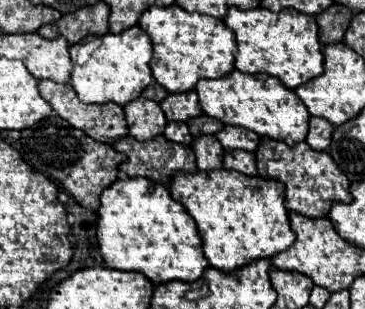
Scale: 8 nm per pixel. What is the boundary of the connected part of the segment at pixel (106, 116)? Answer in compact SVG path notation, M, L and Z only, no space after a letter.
M43 79L39 81L39 93L41 97L53 107L53 111L69 121L73 127L77 129L83 129L89 137L97 139L97 141L105 141L105 143L111 143L113 139L117 137L125 137L129 131L127 131L127 123L125 123L125 115L123 115L123 107L119 107L117 103L103 103L103 105L89 105L89 103L83 103L73 87L69 83L55 83L55 81L49 81L49 79Z

